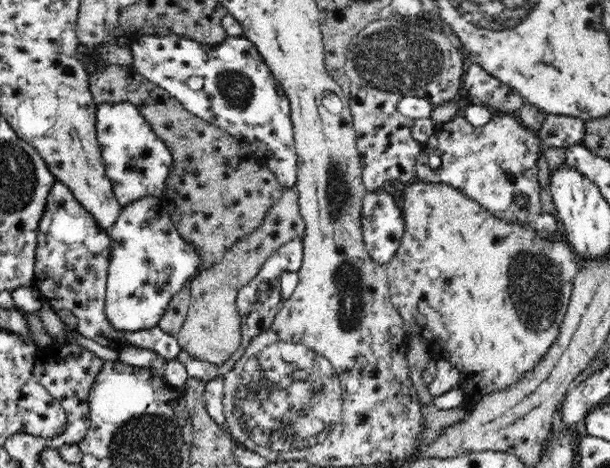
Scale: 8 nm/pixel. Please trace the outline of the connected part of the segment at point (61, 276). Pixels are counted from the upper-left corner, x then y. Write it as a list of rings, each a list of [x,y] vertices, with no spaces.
[[[60,181],[48,192],[46,210],[38,224],[37,255],[35,256],[33,285],[47,298],[47,305],[55,311],[64,309],[78,318],[76,332],[97,344],[120,352],[127,347],[144,348],[170,361],[181,352],[177,338],[163,332],[159,326],[146,332],[116,331],[110,327],[105,310],[107,270],[111,257],[108,231],[98,227],[94,216],[76,200],[74,193]]]

